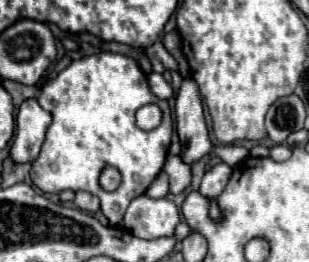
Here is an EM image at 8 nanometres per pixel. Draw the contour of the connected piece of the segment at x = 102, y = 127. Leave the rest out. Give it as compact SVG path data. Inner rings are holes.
M109 51L71 61L53 81L43 85L37 101L53 115L53 123L47 129L41 153L31 163L33 185L43 193L65 189L91 191L101 199L101 211L109 219L109 225L123 227L127 205L147 191L165 165L173 135L167 101L151 93L147 77L135 59ZM147 103L155 103L163 111L161 125L151 131L135 125L135 111ZM105 165L117 167L123 177L119 189L113 193L99 187L99 173Z

